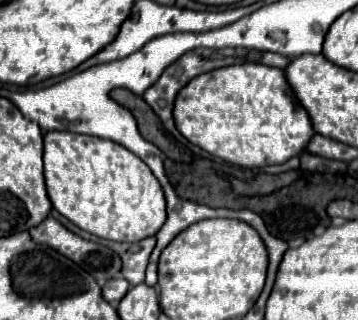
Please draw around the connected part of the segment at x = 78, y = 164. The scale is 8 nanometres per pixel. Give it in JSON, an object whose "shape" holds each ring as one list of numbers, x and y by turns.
{"shape":[[49,131,45,133,45,185,47,195,53,203,53,207,67,217,71,223,81,227,83,231,89,231,101,239,109,241,141,241,145,237,153,237,161,225,165,223,165,197,159,181,151,173,151,169,135,157,131,151,123,149,121,145,91,137,91,135,75,135,69,131]]}

